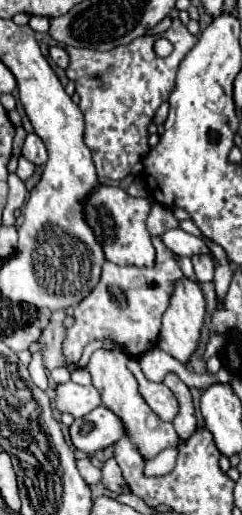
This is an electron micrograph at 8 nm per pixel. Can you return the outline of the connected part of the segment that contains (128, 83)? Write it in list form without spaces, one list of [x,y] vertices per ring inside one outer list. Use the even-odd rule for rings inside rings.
[[[176,18],[164,34],[140,36],[134,42],[108,52],[72,46],[66,48],[70,56],[66,76],[76,82],[76,92],[80,94],[80,110],[86,120],[84,142],[92,150],[98,176],[122,180],[130,174],[132,166],[148,154],[148,124],[152,122],[158,106],[166,102],[174,90],[178,66],[196,42],[198,38],[192,36]],[[158,38],[172,42],[174,50],[170,56],[156,56],[154,42]]]

